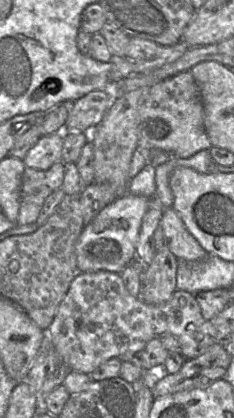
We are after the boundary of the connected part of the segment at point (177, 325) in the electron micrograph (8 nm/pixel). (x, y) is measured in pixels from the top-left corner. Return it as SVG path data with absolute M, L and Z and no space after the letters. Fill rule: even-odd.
M109 271L81 272L74 280L61 301L54 319L46 331L54 350L71 370L90 374L110 358L138 355L147 343L164 334L174 336L180 343L181 355L194 359L218 341L217 332L211 321L203 318L196 296L176 290L172 297L161 304L148 305L133 297L126 289L121 274Z

